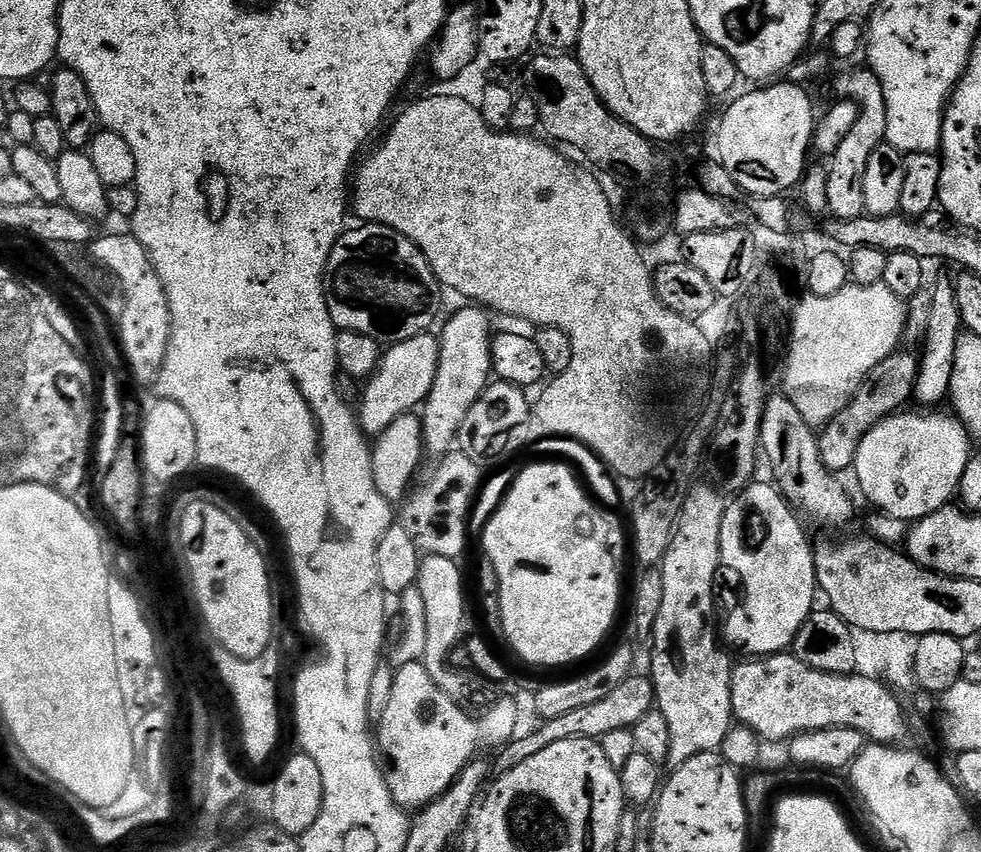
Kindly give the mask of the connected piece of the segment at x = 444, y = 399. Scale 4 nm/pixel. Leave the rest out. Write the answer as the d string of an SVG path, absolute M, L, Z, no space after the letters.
M480 306L464 307L468 308L458 309L438 332L440 358L436 361L436 377L422 405L423 447L429 453L444 454L453 447L462 418L466 418L470 406L484 393L493 375L489 313Z

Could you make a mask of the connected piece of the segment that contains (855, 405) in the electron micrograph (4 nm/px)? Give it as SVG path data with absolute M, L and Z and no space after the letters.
M897 350L890 358L878 362L874 370L870 370L868 379L856 391L854 398L834 419L823 425L822 436L826 441L826 463L830 471L843 474L856 463L857 448L862 438L878 422L888 416L894 416L905 407L907 400L911 401L916 386L916 375L920 369L919 359L915 355Z

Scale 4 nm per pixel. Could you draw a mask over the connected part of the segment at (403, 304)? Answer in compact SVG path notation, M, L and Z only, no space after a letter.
M371 222L349 227L324 267L324 297L330 318L342 332L357 332L391 346L423 336L436 320L438 281L426 258L392 228Z

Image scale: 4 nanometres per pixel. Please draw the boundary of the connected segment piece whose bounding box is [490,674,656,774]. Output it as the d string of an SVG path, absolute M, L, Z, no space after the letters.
M631 674L625 678L620 685L614 687L606 698L601 698L598 702L587 703L586 706L575 707L566 714L559 714L558 717L545 719L533 732L517 735L508 741L495 753L496 761L493 759L490 764L491 771L496 774L503 774L514 770L526 758L538 754L538 750L546 750L546 746L554 746L554 742L562 742L566 738L586 738L587 740L599 741L601 736L610 730L622 730L623 728L633 728L639 720L653 711L656 702L656 688L652 685L651 679L647 675L637 676Z

